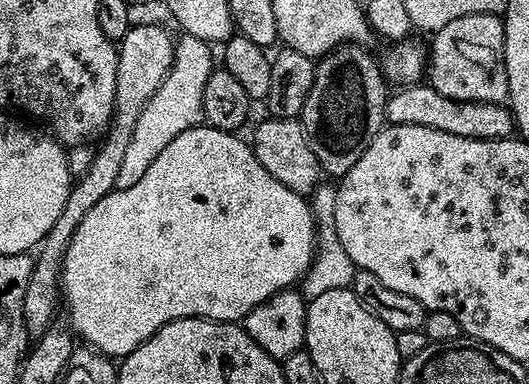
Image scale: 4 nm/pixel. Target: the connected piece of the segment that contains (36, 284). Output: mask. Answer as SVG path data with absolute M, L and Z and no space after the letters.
M130 24L127 35L117 45L117 78L115 79L115 103L113 105L113 119L104 134L101 146L96 146L94 159L87 171L72 182L72 189L67 195L63 211L59 219L55 219L55 227L47 231L45 240L39 246L31 271L31 279L23 295L23 315L25 316L25 330L30 338L37 339L50 327L53 311L59 307L59 274L61 272L61 257L71 243L71 235L79 223L83 223L83 215L99 203L108 193L117 188L115 183L119 175L119 166L123 163L123 154L127 152L127 143L131 143L131 135L135 131L135 123L145 104L155 95L155 91L167 79L173 66L173 51L175 48L174 34L169 34L161 25Z

